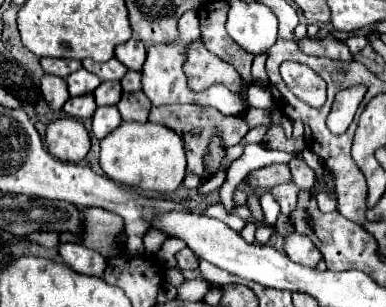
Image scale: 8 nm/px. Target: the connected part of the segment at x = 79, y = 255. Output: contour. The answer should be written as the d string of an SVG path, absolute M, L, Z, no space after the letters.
M64 243L58 247L58 252L62 255L64 263L78 273L102 277L104 269L106 269L106 259L98 251L88 249L80 243Z

